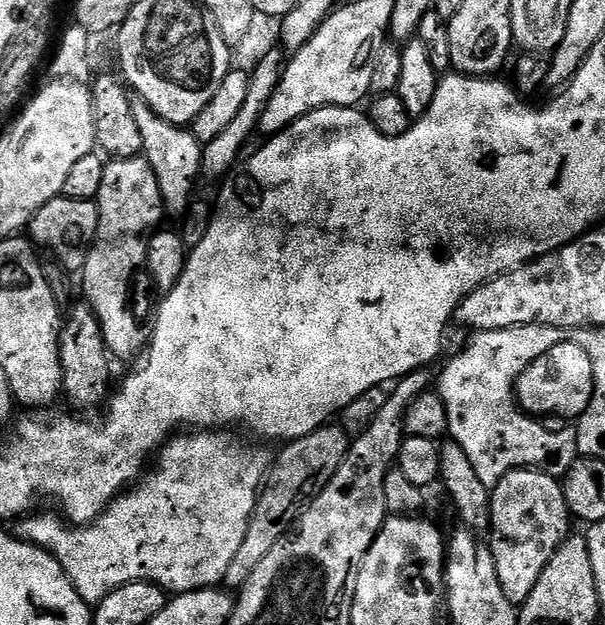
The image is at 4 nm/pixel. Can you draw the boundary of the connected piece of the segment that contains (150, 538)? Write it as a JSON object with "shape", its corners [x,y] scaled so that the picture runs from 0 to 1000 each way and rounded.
{"shape":[[[327,688],[319,694],[289,696],[276,704],[260,725],[258,738],[261,736],[261,744],[255,750],[250,747],[220,779],[203,787],[200,794],[193,794],[155,837],[140,842],[112,842],[111,834],[101,824],[96,824],[96,827],[56,822],[31,837],[38,838],[26,846],[28,856],[35,862],[58,870],[61,877],[81,880],[96,894],[116,930],[122,933],[122,942],[129,946],[132,957],[150,970],[164,966],[179,949],[190,947],[192,942],[207,934],[218,934],[223,928],[241,928],[246,934],[258,934],[264,941],[273,941],[276,949],[281,950],[322,947],[332,941],[365,936],[377,918],[377,906],[383,906],[383,893],[390,893],[390,885],[403,867],[403,854],[410,854],[410,835],[417,829],[428,786],[443,760],[443,730],[440,736],[438,726],[430,718],[405,717],[390,699],[380,696],[387,694],[374,688]]]}

